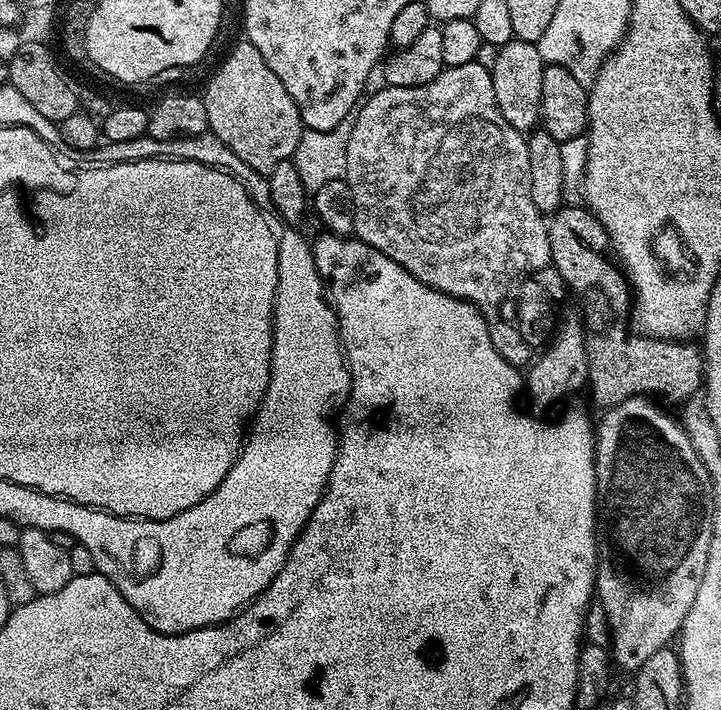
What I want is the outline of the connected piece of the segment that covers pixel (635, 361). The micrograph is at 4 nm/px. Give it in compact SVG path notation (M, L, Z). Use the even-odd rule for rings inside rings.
M561 206L557 212L551 213L547 217L548 237L550 238L550 261L551 267L556 268L558 274L564 279L564 288L568 292L572 291L574 295L580 299L580 312L582 323L584 326L584 345L586 346L586 358L588 359L588 382L587 387L592 388L592 400L600 407L600 410L607 410L618 406L618 402L626 402L626 398L634 398L635 396L646 396L649 398L659 398L664 400L677 400L683 402L697 395L701 391L704 383L704 357L699 347L695 348L695 343L685 342L682 340L653 340L651 338L643 338L644 340L628 340L628 320L630 324L630 313L634 308L634 297L630 291L630 285L627 276L618 267L617 261L613 259L612 243L606 234L606 230L602 226L602 222L598 222L598 218L593 212L589 212L587 207L568 208L569 206Z

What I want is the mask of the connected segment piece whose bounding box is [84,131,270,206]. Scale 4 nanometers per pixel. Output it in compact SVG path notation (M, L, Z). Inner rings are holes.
M206 131L197 136L183 136L177 140L159 140L158 138L150 138L145 134L132 139L131 142L114 142L113 144L104 142L95 148L86 150L86 152L88 156L84 156L84 160L88 160L88 164L100 164L100 160L136 160L136 156L141 156L143 160L198 162L202 166L210 166L223 172L229 172L235 180L239 180L244 185L248 195L256 201L257 205L268 204L270 186L267 179L261 173L250 170L250 166L246 166L246 162L242 162L242 158L238 158L238 154L234 154L234 150L230 150L230 146L226 146L226 142L222 142L222 138L218 138L213 132Z

